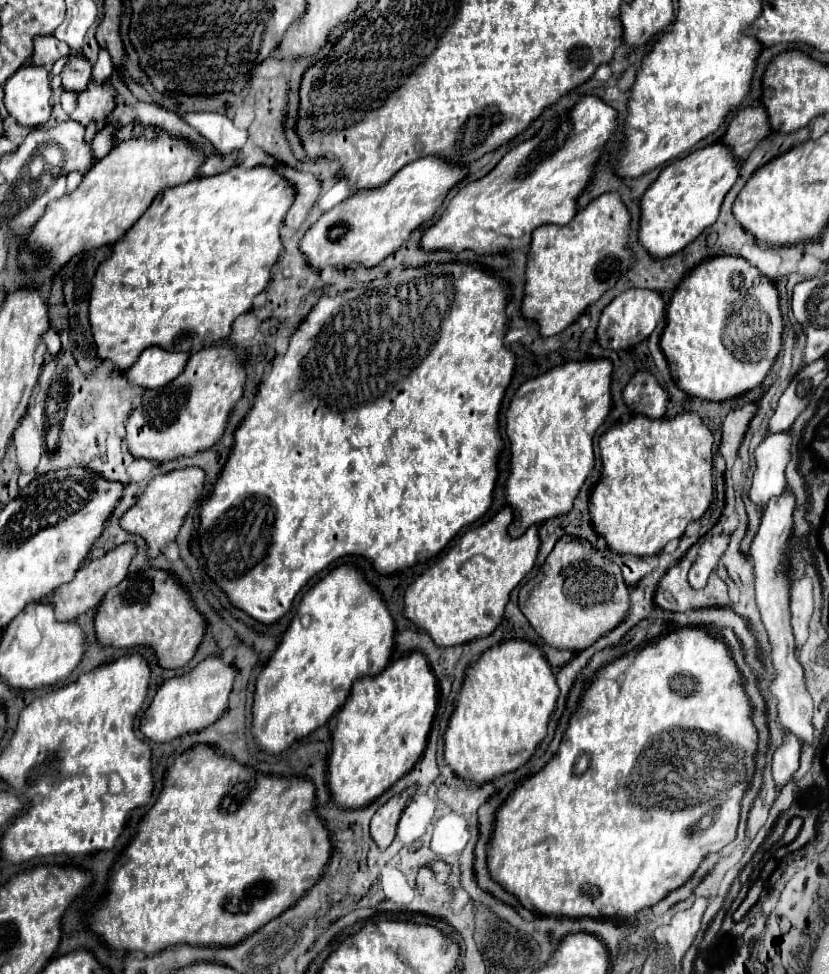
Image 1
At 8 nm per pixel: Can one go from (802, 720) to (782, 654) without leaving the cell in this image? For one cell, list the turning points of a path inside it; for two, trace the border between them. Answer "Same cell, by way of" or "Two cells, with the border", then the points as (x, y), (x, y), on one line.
Same cell, by way of (801, 720)

